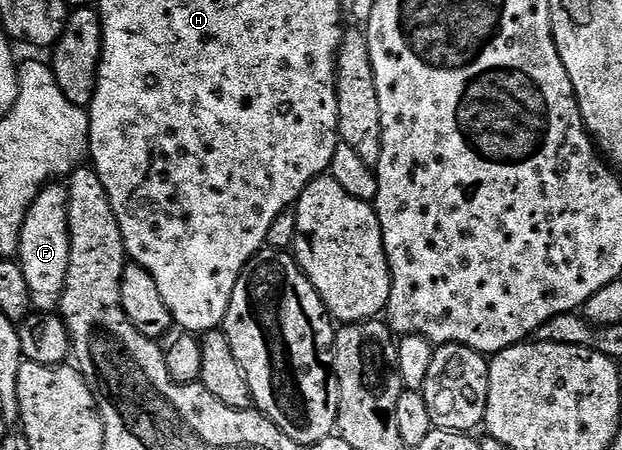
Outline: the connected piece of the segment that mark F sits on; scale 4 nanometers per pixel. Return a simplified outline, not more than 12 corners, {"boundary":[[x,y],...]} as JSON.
{"boundary":[[69,195],[33,199],[17,262],[32,306],[58,310],[69,275]]}

